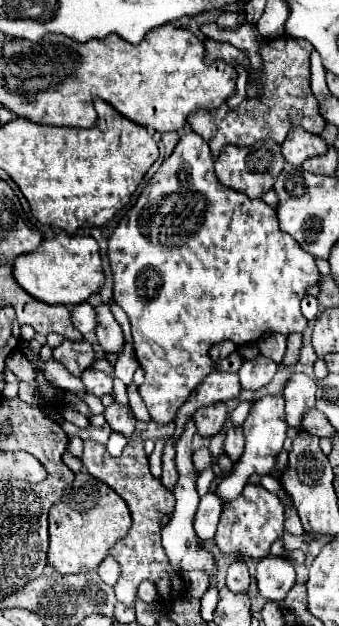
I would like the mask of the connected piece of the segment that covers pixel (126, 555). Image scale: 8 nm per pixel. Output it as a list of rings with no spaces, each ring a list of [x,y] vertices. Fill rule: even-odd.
[[[86,439],[82,463],[92,477],[110,485],[128,503],[130,513],[132,513],[130,533],[110,549],[110,555],[118,561],[120,571],[122,571],[122,575],[114,587],[116,599],[122,601],[126,607],[134,607],[136,605],[136,591],[142,581],[153,583],[158,592],[158,598],[162,601],[169,602],[184,595],[186,593],[184,582],[178,573],[166,565],[166,555],[160,545],[162,517],[166,514],[172,514],[175,498],[172,491],[166,489],[162,485],[162,481],[150,473],[148,457],[142,449],[142,441],[130,441],[120,457],[112,457],[104,445],[100,445],[94,439]]]

